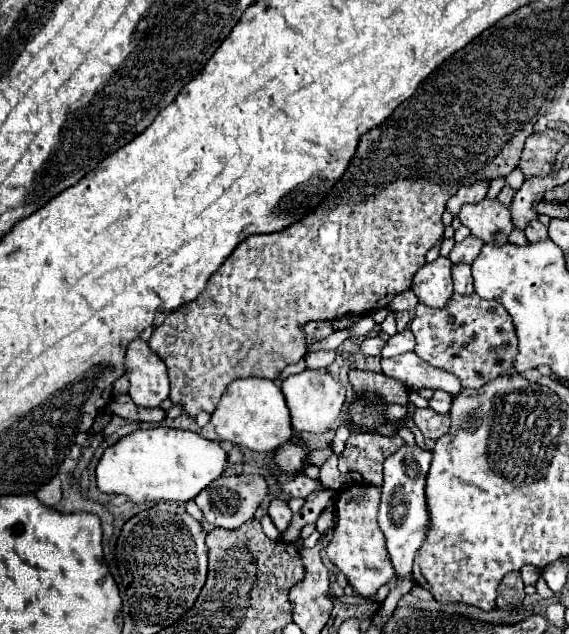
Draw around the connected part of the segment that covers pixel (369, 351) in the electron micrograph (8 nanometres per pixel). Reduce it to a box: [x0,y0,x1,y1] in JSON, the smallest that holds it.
[361,336,385,356]

